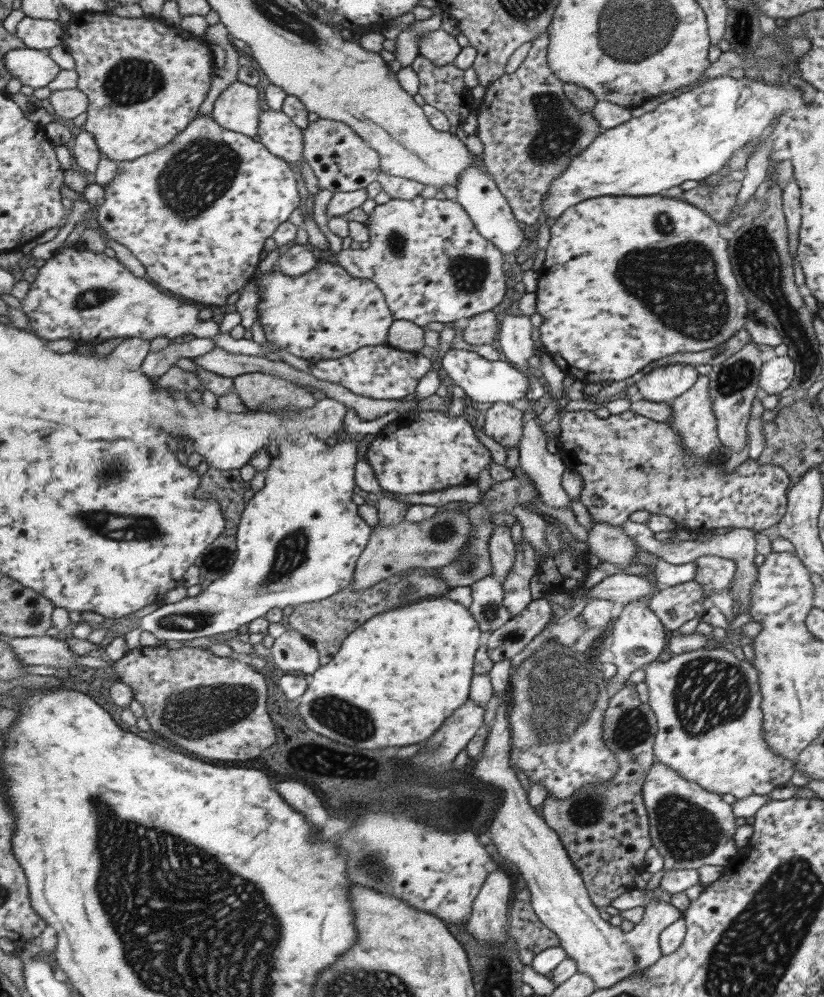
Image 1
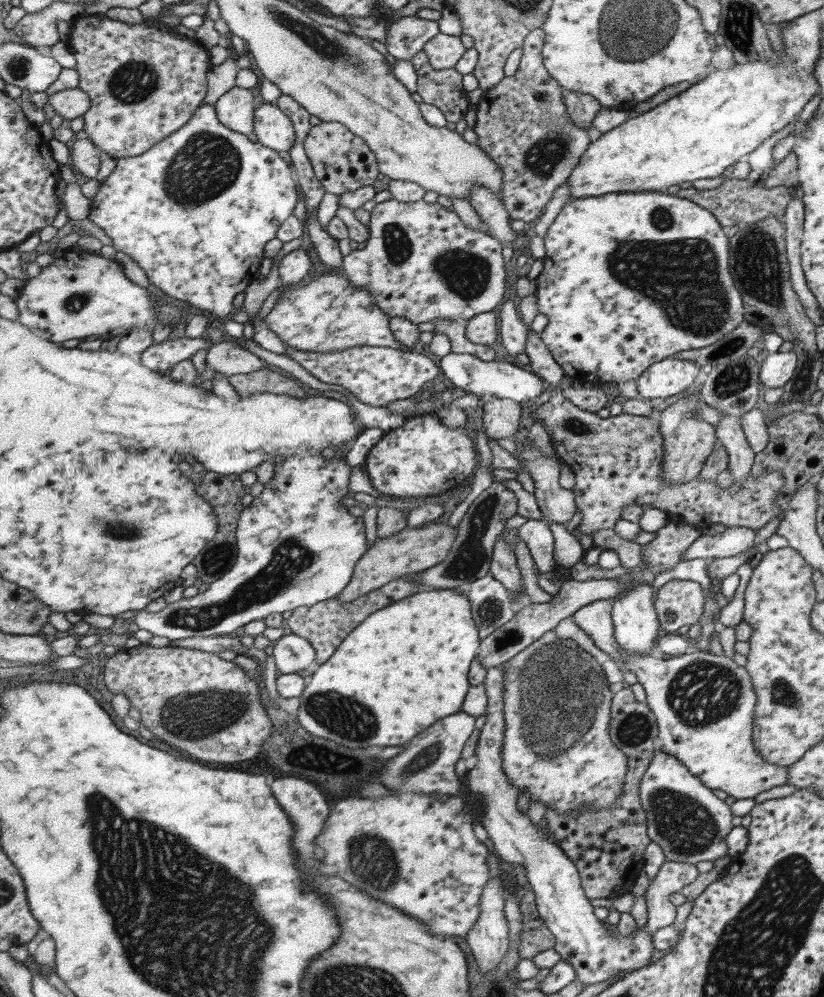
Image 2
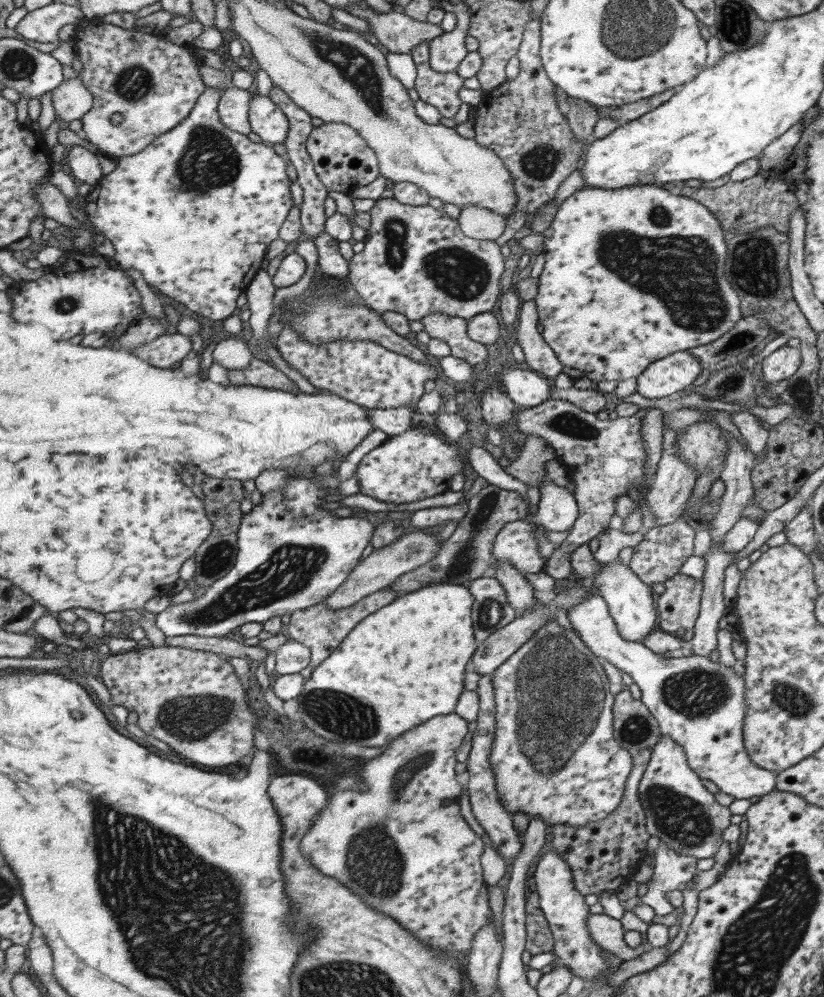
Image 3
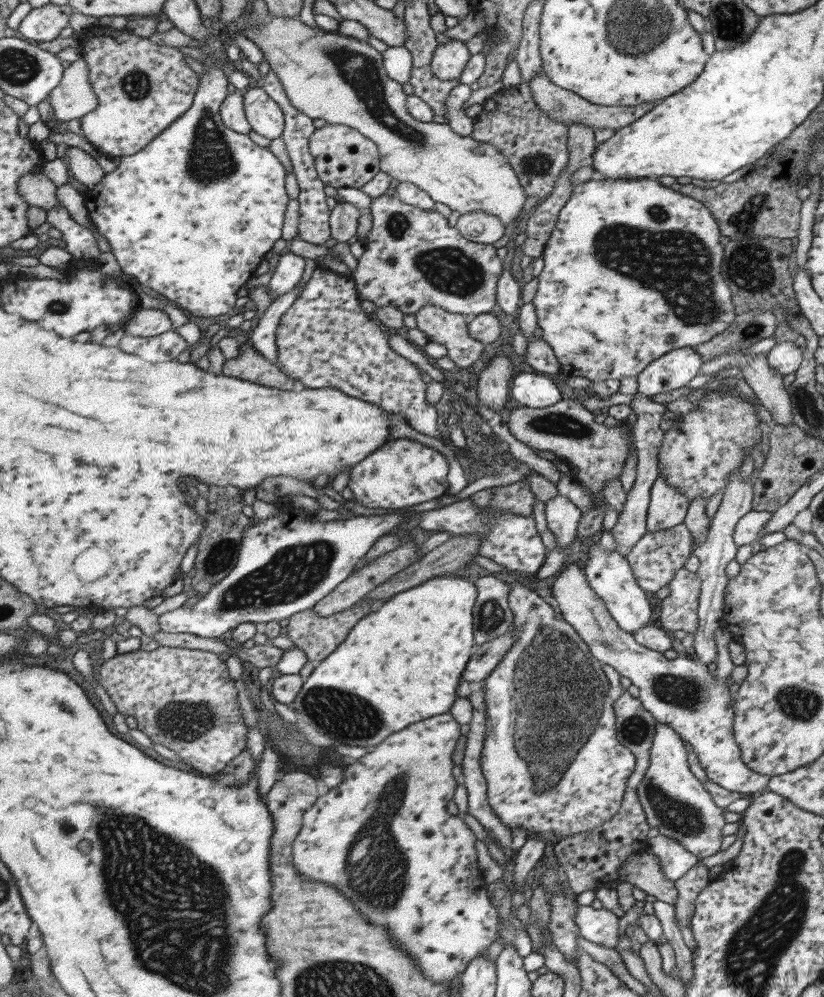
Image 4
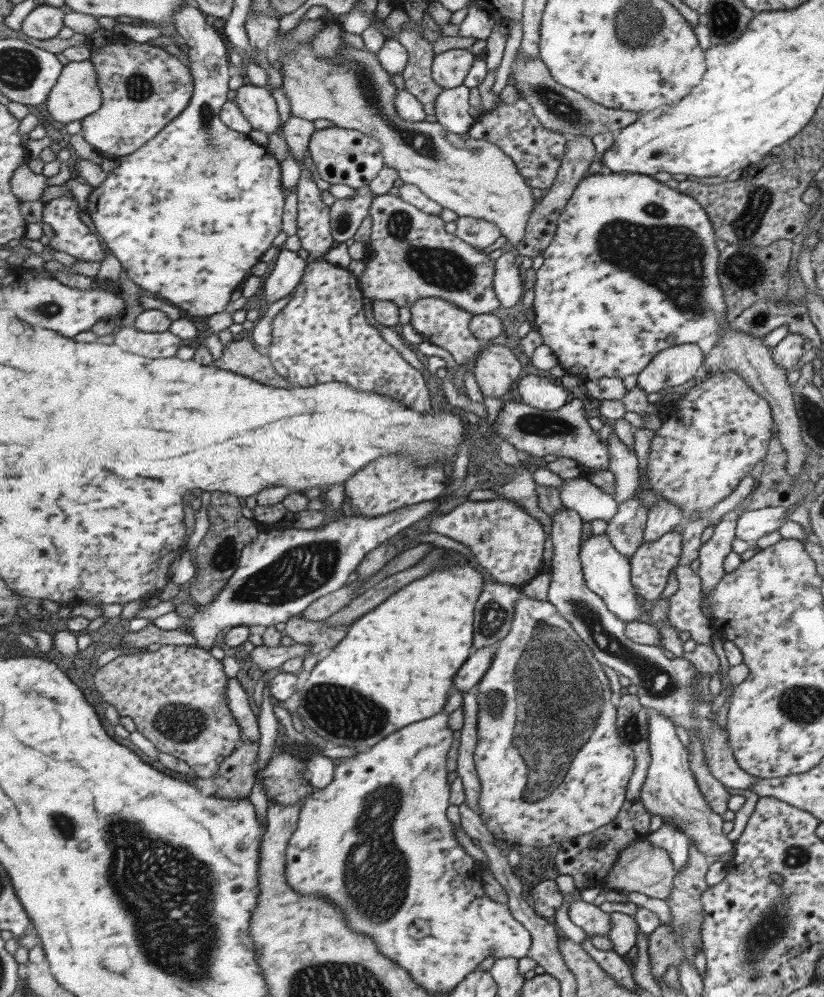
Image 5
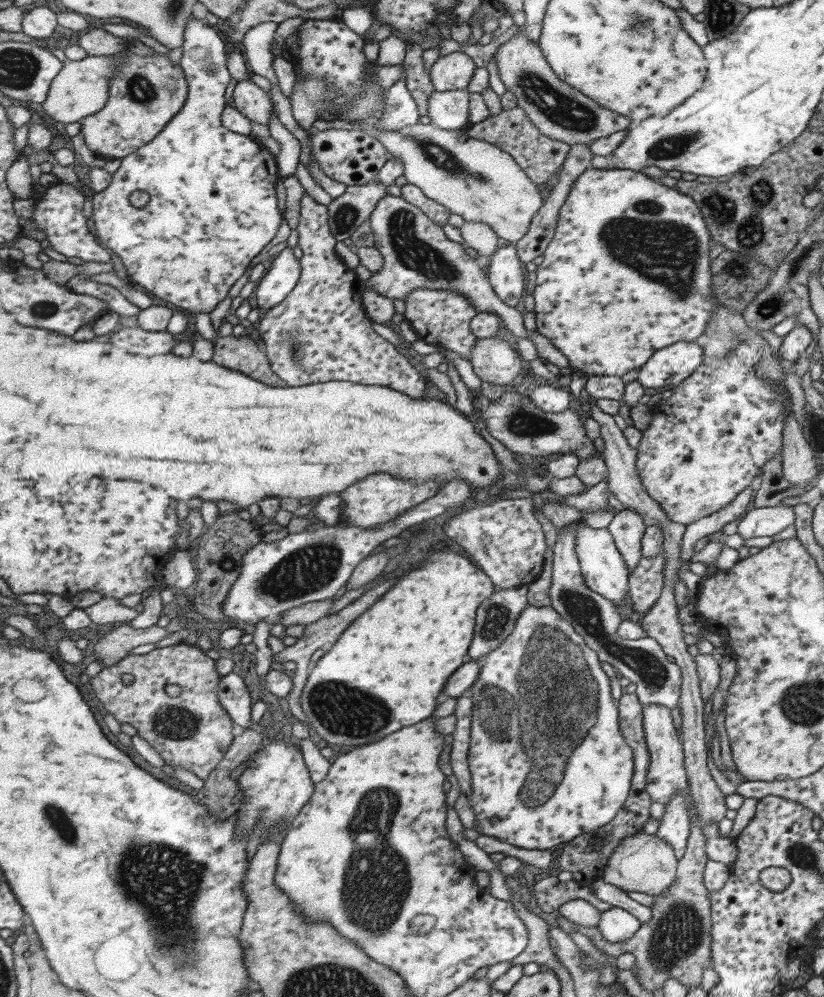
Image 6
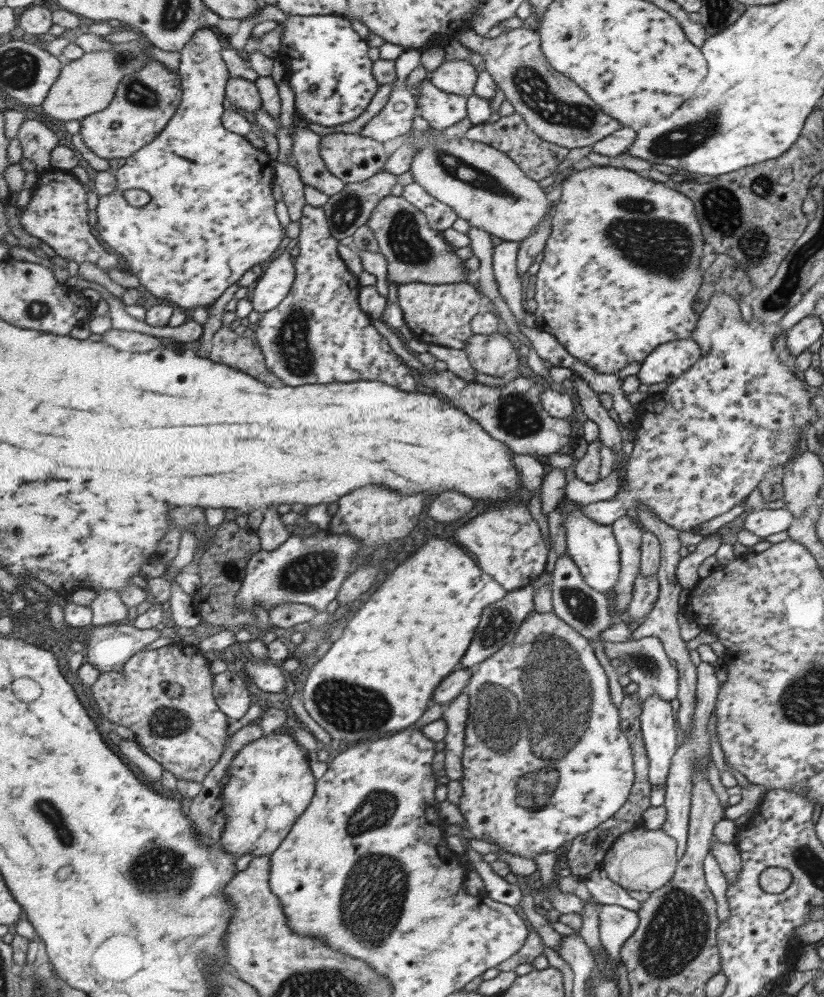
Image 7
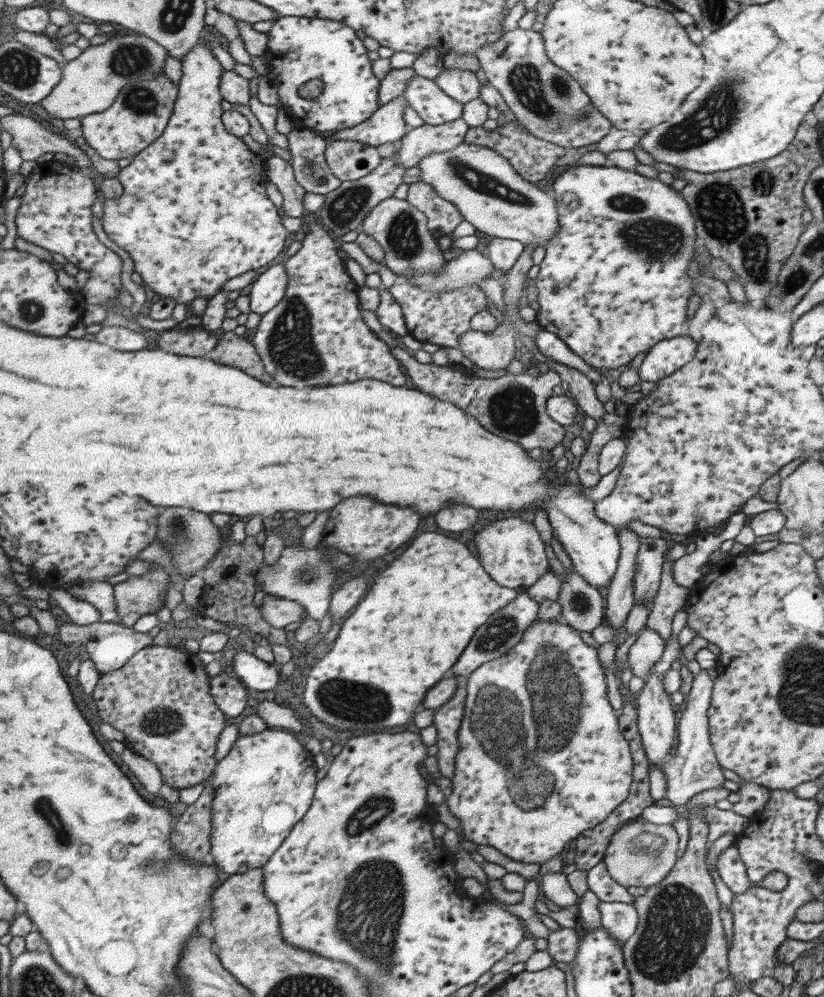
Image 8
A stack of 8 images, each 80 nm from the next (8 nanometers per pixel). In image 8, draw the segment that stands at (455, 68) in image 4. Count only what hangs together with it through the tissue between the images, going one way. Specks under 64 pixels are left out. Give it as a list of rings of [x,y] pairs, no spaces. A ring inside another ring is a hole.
[[[442,69],[435,81],[449,98],[463,105],[479,96],[480,83],[471,71]]]

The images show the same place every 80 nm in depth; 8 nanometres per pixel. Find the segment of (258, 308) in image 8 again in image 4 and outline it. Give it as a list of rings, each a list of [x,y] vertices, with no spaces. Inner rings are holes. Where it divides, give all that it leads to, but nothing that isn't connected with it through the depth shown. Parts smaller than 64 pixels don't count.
[[[287,252],[280,257],[269,282],[270,289],[277,297],[281,297],[291,293],[291,290],[303,280],[303,276],[305,276],[305,258]]]

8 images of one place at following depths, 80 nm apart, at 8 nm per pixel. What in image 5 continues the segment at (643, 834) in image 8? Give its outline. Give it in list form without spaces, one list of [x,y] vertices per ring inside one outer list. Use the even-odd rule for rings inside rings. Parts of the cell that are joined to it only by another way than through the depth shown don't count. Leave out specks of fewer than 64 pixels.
[[[647,837],[635,839],[615,860],[604,878],[604,887],[626,892],[640,892],[649,898],[658,898],[665,901],[672,887],[675,876],[674,866],[667,852],[655,848],[647,842]]]

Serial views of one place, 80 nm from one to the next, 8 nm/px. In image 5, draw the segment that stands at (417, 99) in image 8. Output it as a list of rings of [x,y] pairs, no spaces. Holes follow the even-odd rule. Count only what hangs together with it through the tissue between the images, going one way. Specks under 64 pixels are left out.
[[[461,84],[443,89],[437,98],[437,121],[452,133],[468,135],[470,126],[475,121],[475,118],[467,113],[468,92],[469,89]]]

